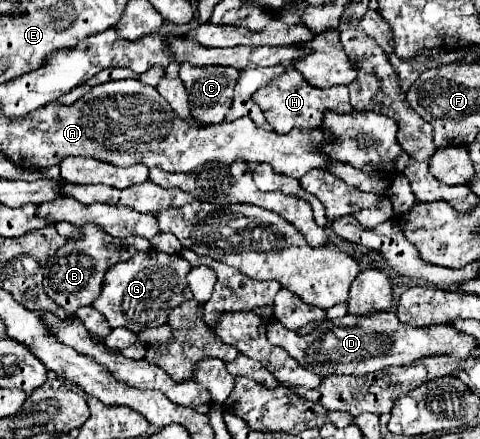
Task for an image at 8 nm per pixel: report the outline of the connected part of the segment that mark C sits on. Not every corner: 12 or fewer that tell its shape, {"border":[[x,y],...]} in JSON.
{"border":[[182,64],[192,116],[200,126],[224,122],[236,68]]}

